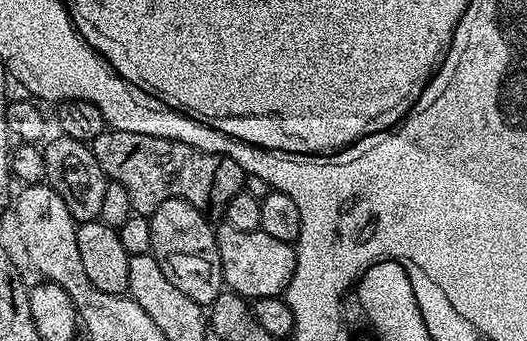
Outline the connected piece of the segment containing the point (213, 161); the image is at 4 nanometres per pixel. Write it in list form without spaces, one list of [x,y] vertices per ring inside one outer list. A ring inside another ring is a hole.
[[[109,128],[91,143],[91,149],[99,160],[106,179],[123,184],[123,188],[127,188],[127,196],[131,196],[134,211],[146,216],[154,214],[159,204],[178,198],[187,200],[187,204],[191,204],[206,218],[217,220],[224,215],[227,204],[231,204],[231,196],[238,194],[245,185],[246,173],[239,164],[235,164],[235,160],[231,160],[231,156],[200,150],[191,144],[176,142],[170,138]]]

